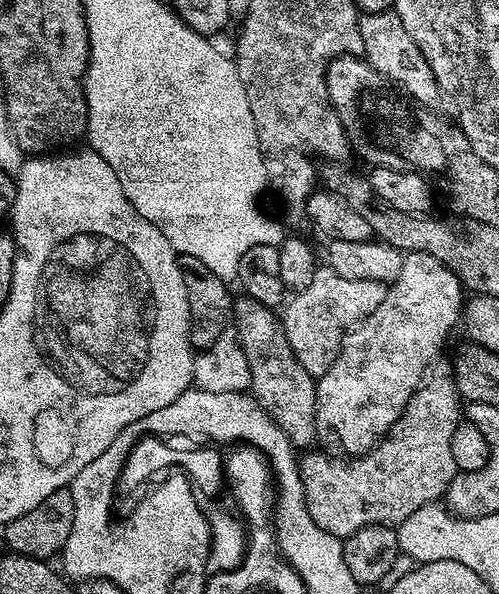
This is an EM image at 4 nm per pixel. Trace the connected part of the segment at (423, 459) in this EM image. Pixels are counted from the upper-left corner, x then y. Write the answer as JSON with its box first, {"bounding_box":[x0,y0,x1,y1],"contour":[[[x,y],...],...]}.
{"bounding_box":[300,377,459,540],"contour":[[[452,377],[432,378],[413,395],[397,423],[368,454],[350,458],[309,454],[300,459],[305,503],[323,532],[344,540],[368,526],[395,528],[411,512],[444,499],[446,488],[459,473],[451,456],[451,436],[459,425],[459,395]]]}

